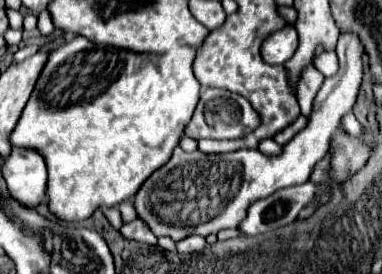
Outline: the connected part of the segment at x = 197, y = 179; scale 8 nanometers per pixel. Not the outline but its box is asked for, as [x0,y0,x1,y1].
[135,32,365,240]

